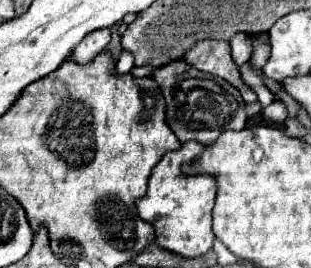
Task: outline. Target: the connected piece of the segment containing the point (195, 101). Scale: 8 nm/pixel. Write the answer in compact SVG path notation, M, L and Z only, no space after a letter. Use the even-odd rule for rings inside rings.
M174 60L166 66L154 68L152 78L158 82L162 96L166 100L166 124L178 136L180 142L198 140L202 144L212 144L224 132L238 132L246 126L246 110L240 92L232 86L232 90L216 90L214 86L204 86L204 82L188 82L198 72L184 60Z

